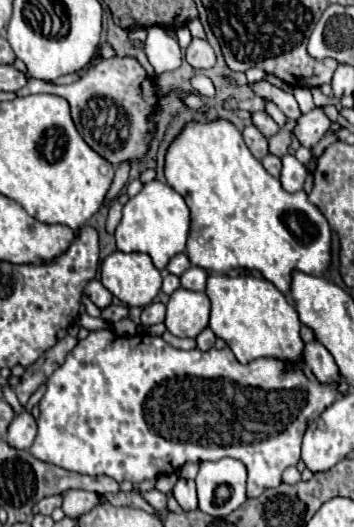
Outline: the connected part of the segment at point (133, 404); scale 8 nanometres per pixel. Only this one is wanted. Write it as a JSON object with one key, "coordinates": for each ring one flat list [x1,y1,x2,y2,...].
{"coordinates":[[98,330,80,340,66,362,48,378,48,388,40,400,38,436,30,446,30,454,78,474,106,474,116,482,130,480,132,484,172,474,174,468,186,462,230,456,242,460,248,468,246,494,248,498,256,498,264,490,280,486,282,472,288,466,296,466,306,426,336,396,334,386,310,380,304,362,296,362,294,370,286,372,286,366,274,358,240,364,228,346,206,352,198,348,178,350,160,336,118,336,110,330]]}

